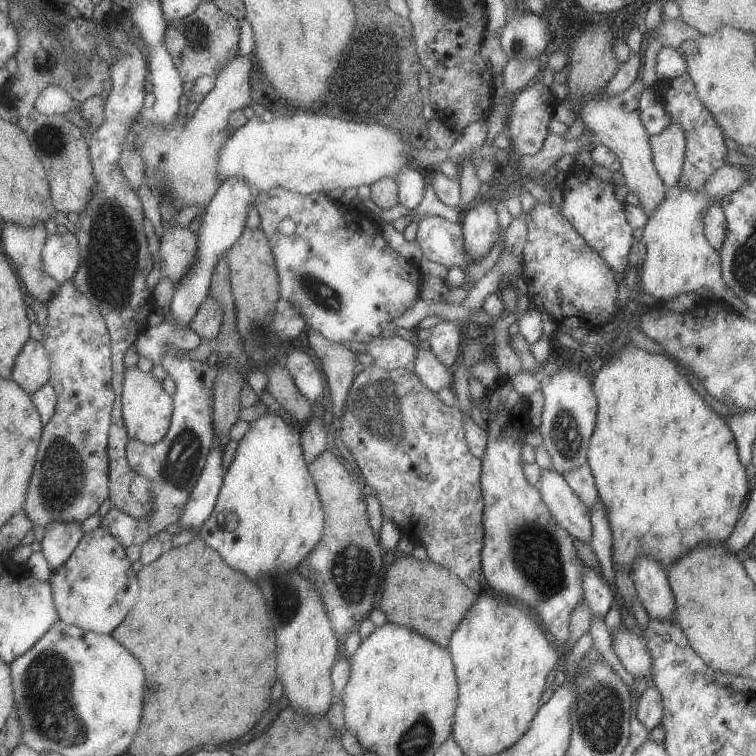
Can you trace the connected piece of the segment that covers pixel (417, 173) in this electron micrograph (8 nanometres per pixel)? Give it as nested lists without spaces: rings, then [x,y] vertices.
[[[410,166],[402,169],[395,181],[398,183],[400,204],[414,210],[424,198],[429,176],[426,172]]]

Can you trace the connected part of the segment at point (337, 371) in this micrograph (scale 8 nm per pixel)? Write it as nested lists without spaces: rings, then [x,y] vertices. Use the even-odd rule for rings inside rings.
[[[307,328],[308,344],[316,353],[322,363],[324,374],[330,385],[332,394],[332,412],[338,420],[344,413],[344,406],[348,392],[355,380],[354,369],[357,364],[356,355],[348,348],[347,344],[327,340],[316,330]]]

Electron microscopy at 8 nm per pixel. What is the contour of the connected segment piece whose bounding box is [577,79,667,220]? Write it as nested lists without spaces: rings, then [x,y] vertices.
[[[642,80],[634,81],[626,92],[608,97],[602,92],[598,96],[589,97],[580,104],[577,115],[583,119],[587,128],[595,134],[596,140],[606,145],[621,162],[622,174],[627,188],[638,196],[640,207],[648,220],[666,198],[667,186],[656,170],[649,143],[649,132],[644,128],[639,113],[639,100],[645,86]]]

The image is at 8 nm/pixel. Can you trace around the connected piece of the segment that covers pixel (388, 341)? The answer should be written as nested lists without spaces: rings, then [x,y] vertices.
[[[380,336],[374,338],[367,347],[368,353],[375,361],[374,365],[388,371],[409,368],[419,352],[416,343],[404,340],[400,336]]]

